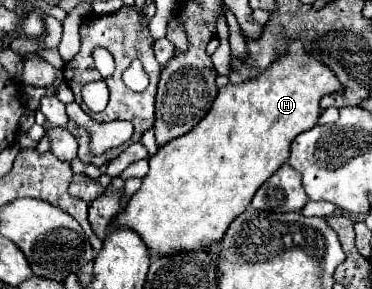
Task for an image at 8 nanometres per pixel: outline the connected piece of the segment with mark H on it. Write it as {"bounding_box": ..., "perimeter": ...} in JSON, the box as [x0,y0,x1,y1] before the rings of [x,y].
{"bounding_box":[113,41,341,255],"perimeter":[[[293,41],[265,71],[237,85],[219,89],[213,107],[185,137],[177,137],[161,147],[149,159],[149,173],[141,181],[141,189],[129,199],[127,207],[113,225],[129,227],[141,235],[151,253],[169,255],[171,251],[203,249],[221,241],[231,221],[251,203],[255,191],[289,159],[291,141],[317,125],[323,109],[319,101],[325,95],[341,93],[341,83],[325,63],[315,59],[301,41]]]}

